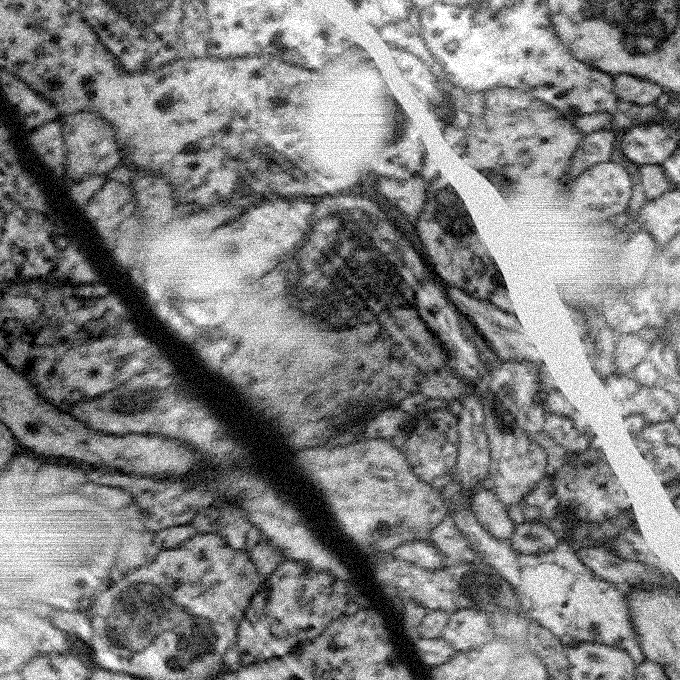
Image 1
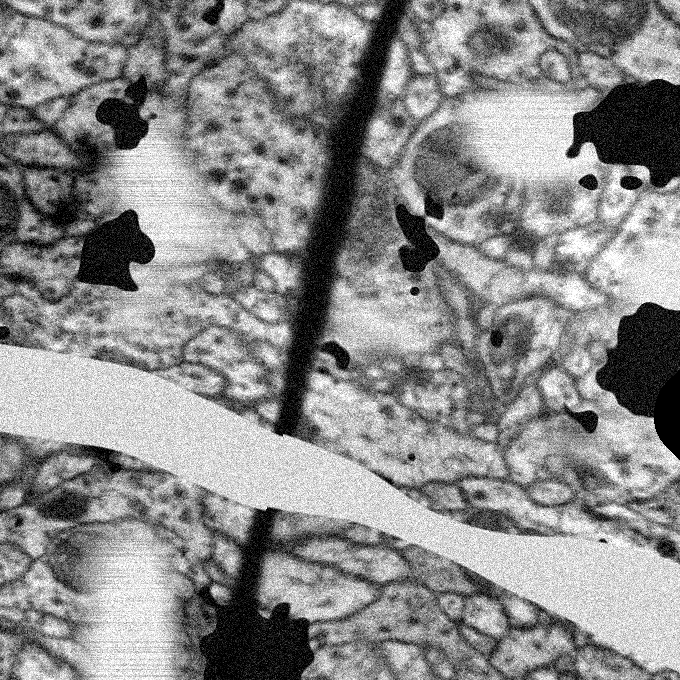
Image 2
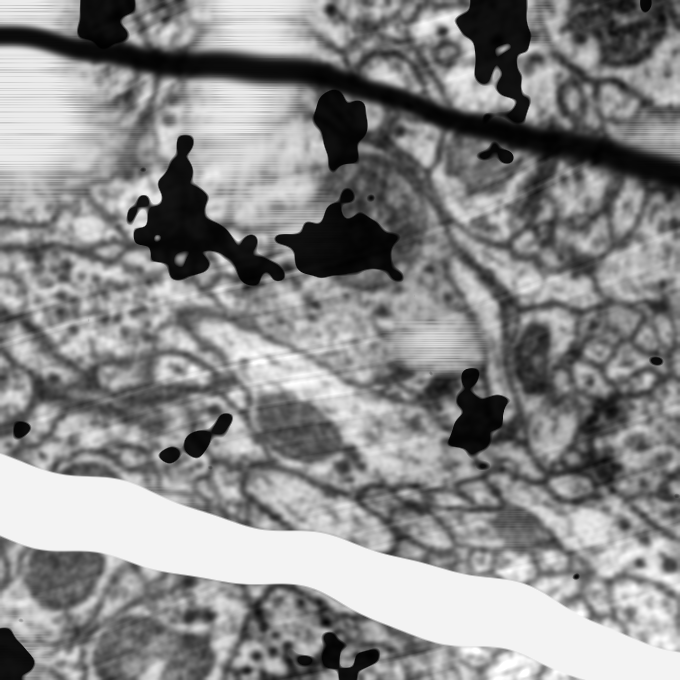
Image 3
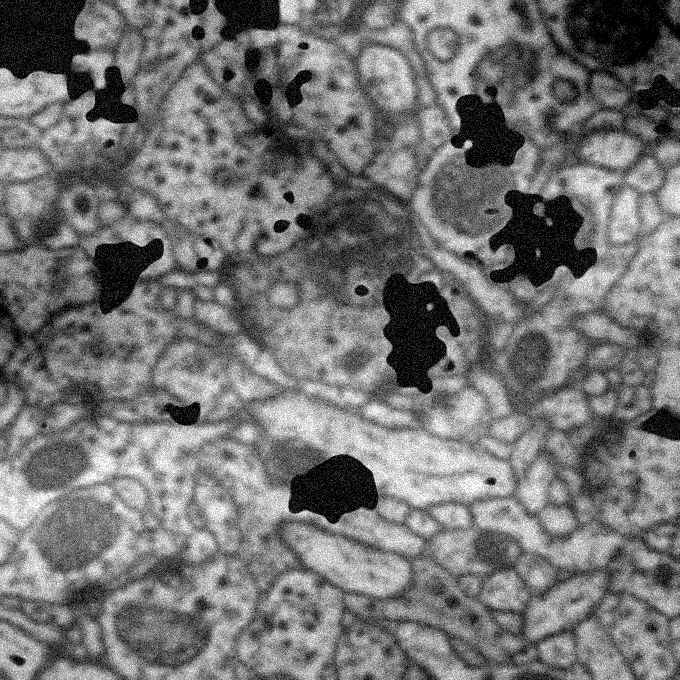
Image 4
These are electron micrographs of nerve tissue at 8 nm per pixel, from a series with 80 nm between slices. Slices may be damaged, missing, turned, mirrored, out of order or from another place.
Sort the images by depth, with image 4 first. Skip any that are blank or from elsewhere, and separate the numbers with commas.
4, 2, 3, 1

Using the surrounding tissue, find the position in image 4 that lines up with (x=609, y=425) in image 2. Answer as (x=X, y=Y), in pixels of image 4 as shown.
(x=622, y=442)

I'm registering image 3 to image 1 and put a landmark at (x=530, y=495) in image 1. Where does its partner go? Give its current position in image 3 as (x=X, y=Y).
(x=566, y=446)

